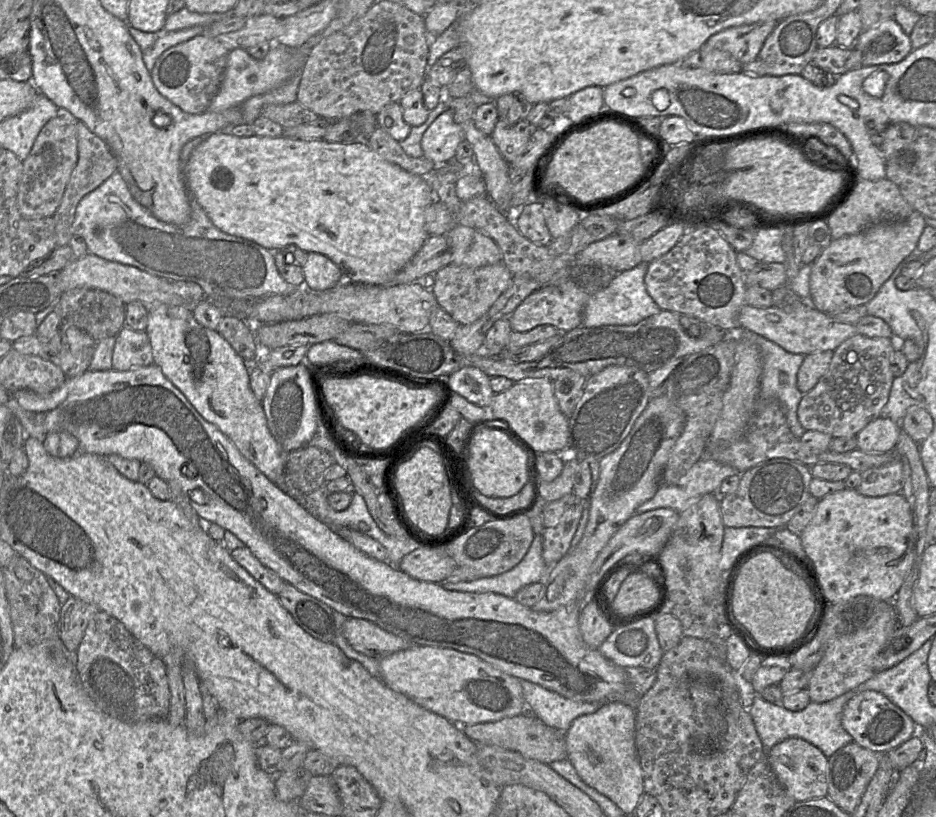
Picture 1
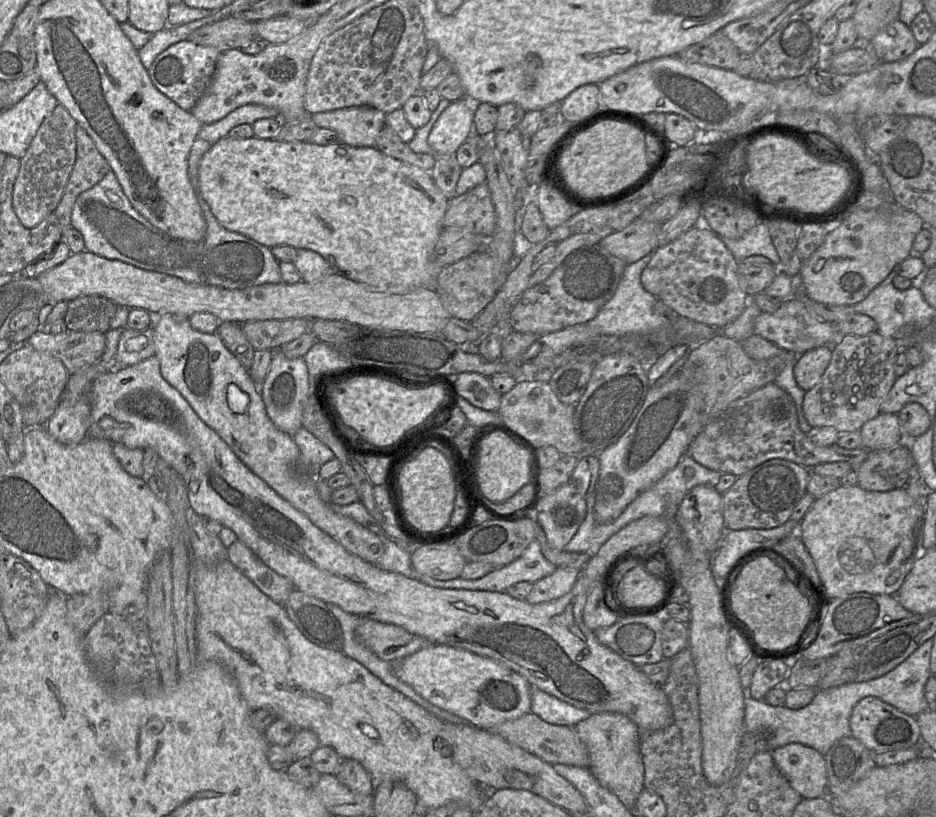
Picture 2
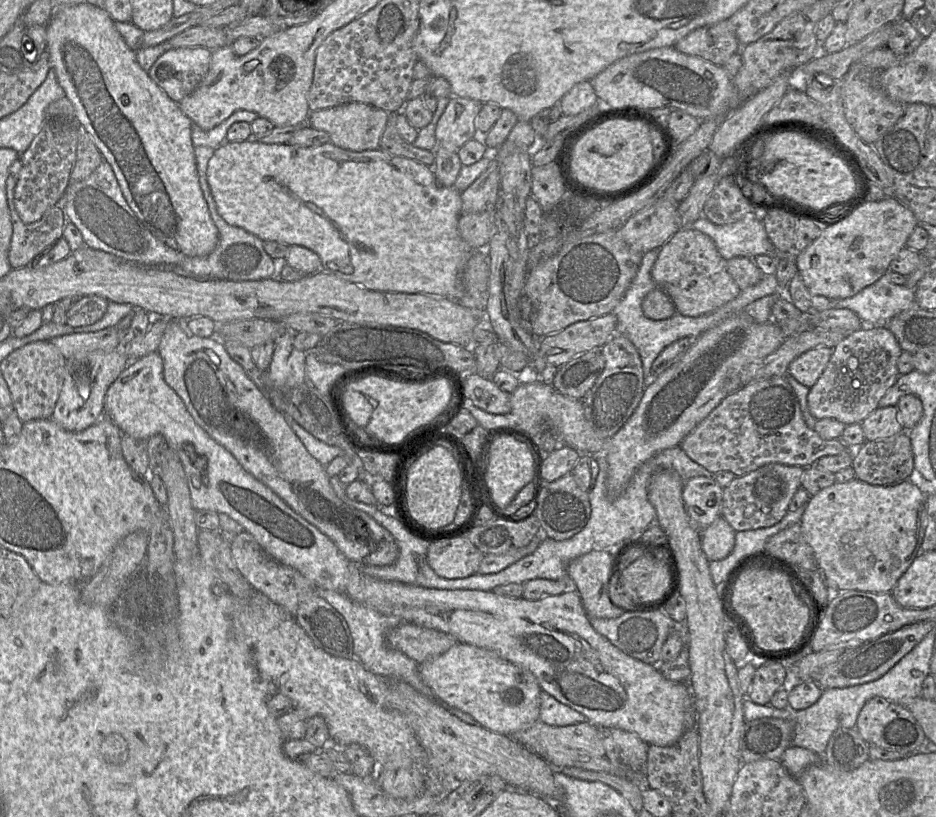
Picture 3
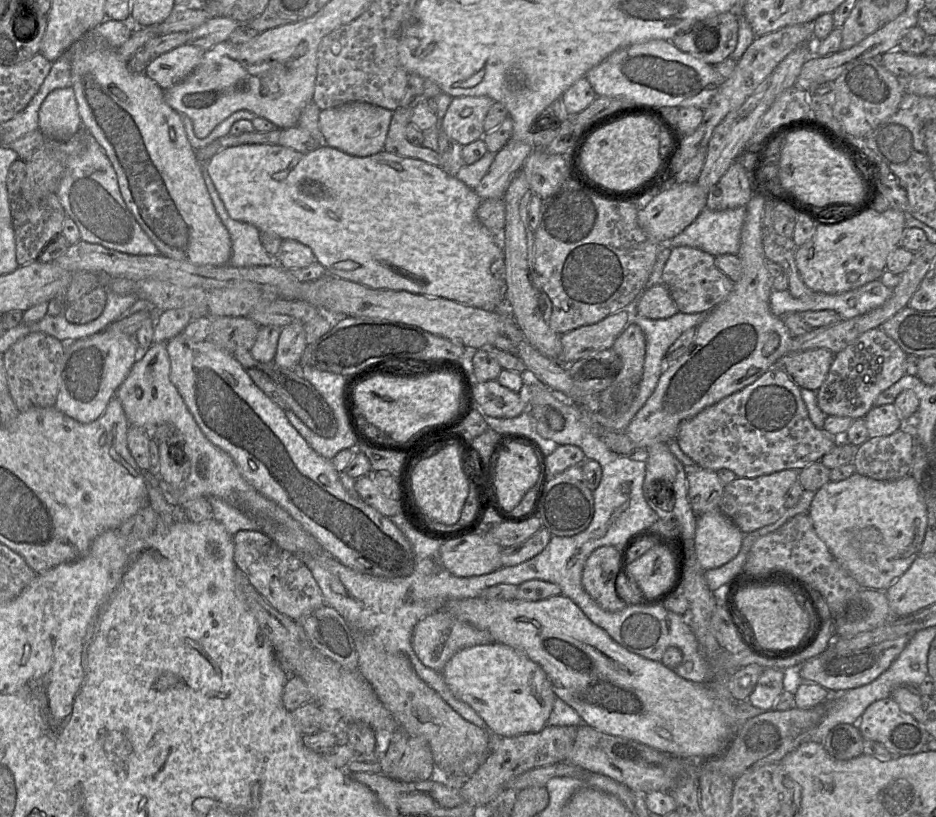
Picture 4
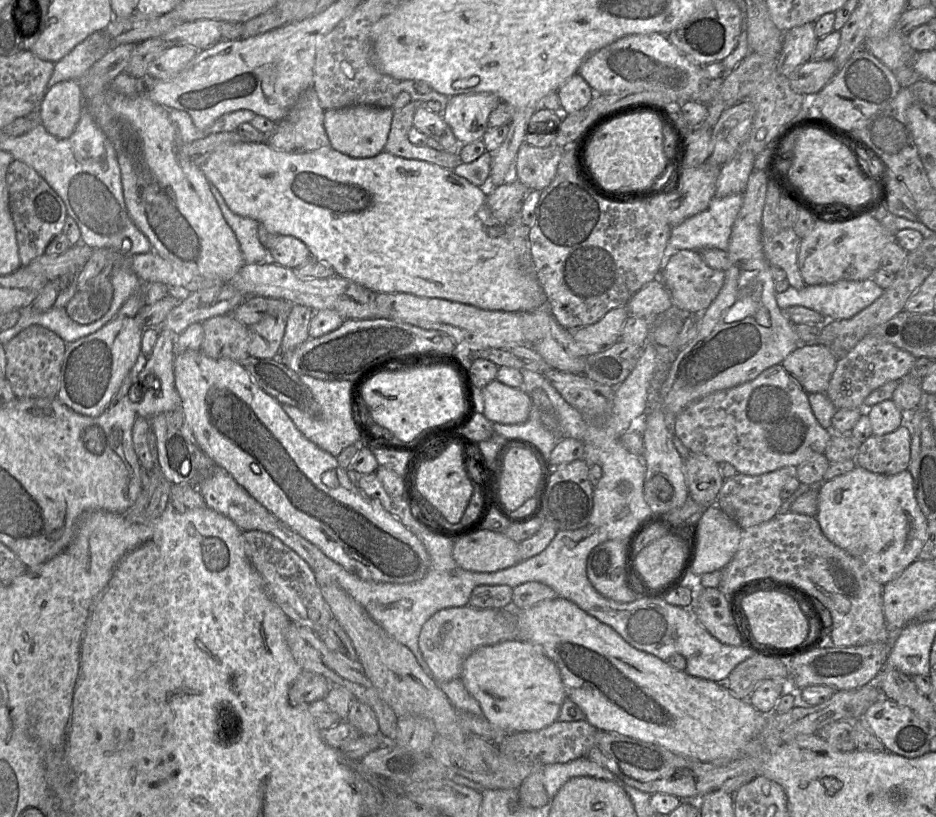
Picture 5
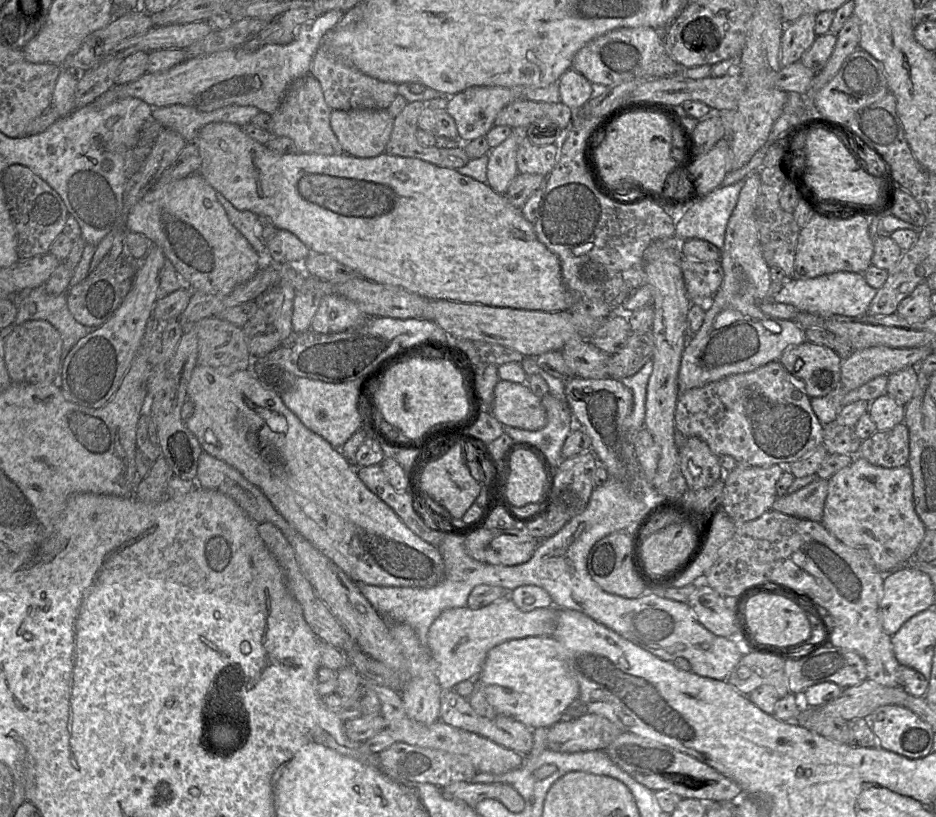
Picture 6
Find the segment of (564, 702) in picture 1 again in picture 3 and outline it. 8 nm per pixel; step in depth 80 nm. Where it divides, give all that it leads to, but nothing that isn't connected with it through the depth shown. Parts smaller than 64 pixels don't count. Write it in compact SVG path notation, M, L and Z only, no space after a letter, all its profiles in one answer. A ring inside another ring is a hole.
M542 691L539 698L539 720L551 726L569 726L588 722L580 712Z

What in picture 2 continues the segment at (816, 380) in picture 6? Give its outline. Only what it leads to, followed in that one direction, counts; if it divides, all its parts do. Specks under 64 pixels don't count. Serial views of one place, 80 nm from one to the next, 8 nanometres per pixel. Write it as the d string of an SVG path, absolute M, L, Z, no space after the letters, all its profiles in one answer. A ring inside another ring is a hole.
M821 346L798 356L793 373L798 386L805 392L821 379L832 358L831 346Z

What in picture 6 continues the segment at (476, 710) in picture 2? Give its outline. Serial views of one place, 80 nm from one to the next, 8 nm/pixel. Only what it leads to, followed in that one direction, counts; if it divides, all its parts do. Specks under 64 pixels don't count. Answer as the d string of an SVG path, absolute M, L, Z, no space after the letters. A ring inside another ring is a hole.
M550 636L513 639L493 647L477 681L496 712L494 718L511 718L531 729L551 727L560 721L569 703L579 696L578 683L564 660L564 650Z

